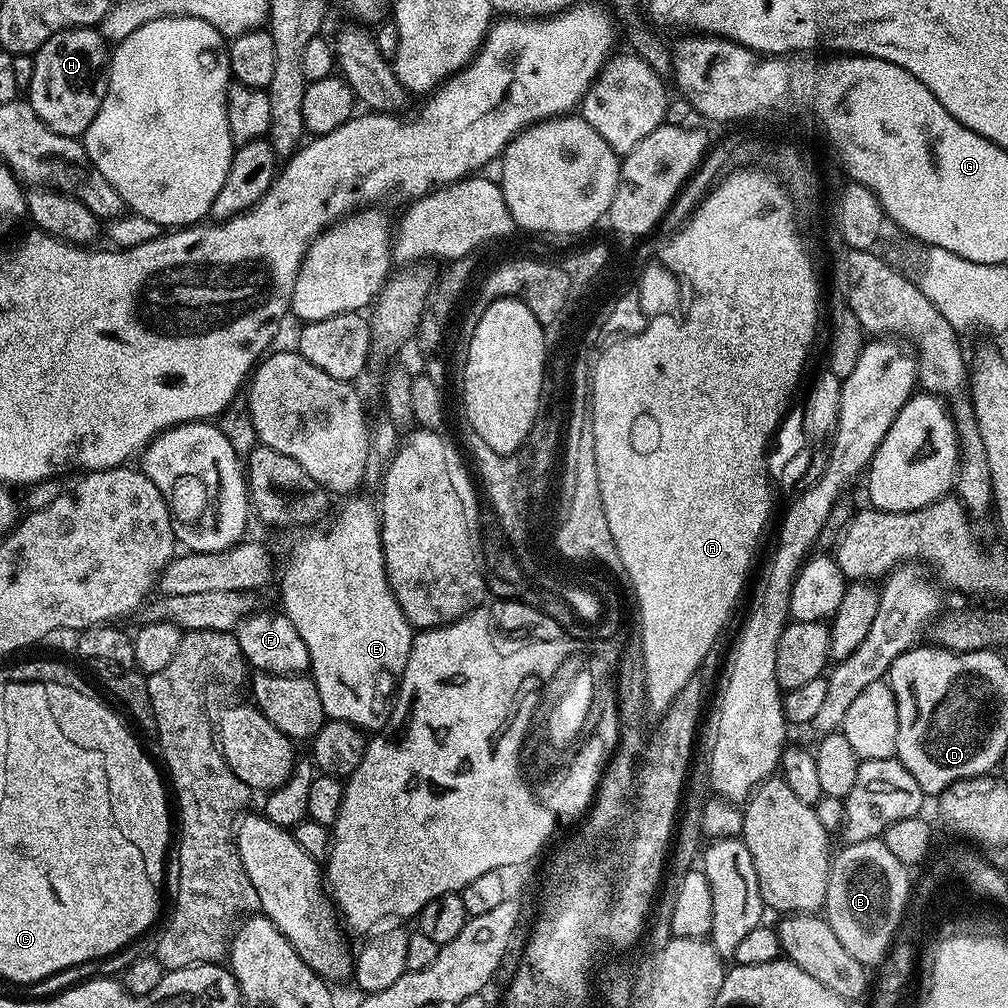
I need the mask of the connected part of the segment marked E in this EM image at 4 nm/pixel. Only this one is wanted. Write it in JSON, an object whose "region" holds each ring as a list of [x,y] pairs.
{"region":[[[360,494],[345,500],[348,501],[329,522],[328,532],[316,526],[301,531],[301,536],[293,542],[288,561],[278,572],[279,607],[282,615],[294,622],[294,630],[298,630],[302,642],[306,642],[306,650],[310,652],[310,675],[318,686],[318,698],[322,698],[325,717],[341,720],[361,730],[379,730],[388,722],[390,701],[410,658],[414,629],[406,614],[402,614],[402,606],[398,606],[388,585],[380,541],[380,517],[373,501],[371,504],[363,500]]]}

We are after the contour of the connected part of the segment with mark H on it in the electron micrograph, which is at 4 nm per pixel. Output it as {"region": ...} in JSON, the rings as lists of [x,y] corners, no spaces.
{"region":[[[95,27],[90,28],[64,28],[54,34],[34,54],[34,74],[30,78],[30,86],[26,90],[28,104],[58,134],[83,137],[84,132],[94,122],[94,114],[98,114],[98,106],[102,95],[102,77],[106,72],[106,41]]]}

